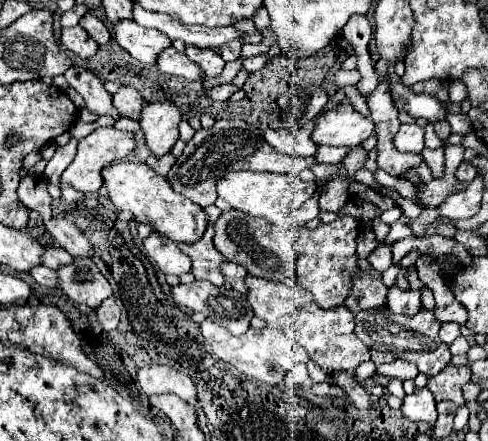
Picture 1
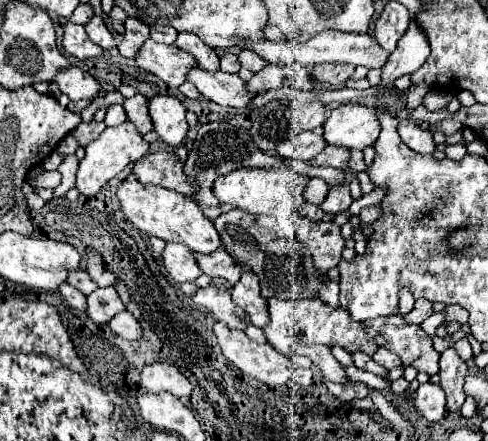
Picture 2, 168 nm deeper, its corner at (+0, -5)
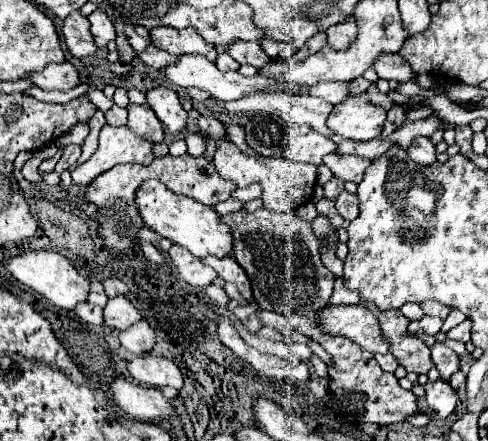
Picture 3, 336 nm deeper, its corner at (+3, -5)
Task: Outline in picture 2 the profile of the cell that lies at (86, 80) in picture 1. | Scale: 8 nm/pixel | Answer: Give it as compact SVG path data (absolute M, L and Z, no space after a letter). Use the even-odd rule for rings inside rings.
M69 66L67 70L61 70L55 76L55 84L65 96L69 96L69 100L93 100L101 90L99 82L77 66Z

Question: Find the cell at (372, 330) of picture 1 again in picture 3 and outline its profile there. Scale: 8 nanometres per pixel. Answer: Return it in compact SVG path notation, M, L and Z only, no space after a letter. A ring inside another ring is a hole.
M366 302L365 306L378 318L382 336L388 342L390 352L398 358L398 364L404 366L406 372L426 374L434 366L430 348L424 344L424 340L408 334L408 318L404 318L398 310L379 312L372 302Z

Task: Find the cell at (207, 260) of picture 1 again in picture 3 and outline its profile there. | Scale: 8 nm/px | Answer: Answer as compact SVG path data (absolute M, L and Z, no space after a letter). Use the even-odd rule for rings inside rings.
M208 256L202 260L204 264L212 266L216 270L216 274L224 280L224 282L232 282L238 286L240 294L250 302L252 300L252 288L250 288L250 280L244 274L244 268L238 266L238 262L234 262L232 256L226 258L216 258L216 256Z

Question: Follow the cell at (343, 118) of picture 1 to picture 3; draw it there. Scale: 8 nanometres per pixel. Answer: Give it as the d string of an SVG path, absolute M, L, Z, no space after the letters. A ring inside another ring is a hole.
M350 96L334 106L328 118L328 128L340 138L372 140L380 136L384 120L386 112L380 106L362 102L358 96Z

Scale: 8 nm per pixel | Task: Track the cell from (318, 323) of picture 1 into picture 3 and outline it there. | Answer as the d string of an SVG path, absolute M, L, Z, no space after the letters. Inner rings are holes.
M362 304L358 306L324 306L318 312L318 326L334 336L344 336L348 340L354 340L364 350L376 354L376 352L388 352L388 344L384 342L376 316Z

